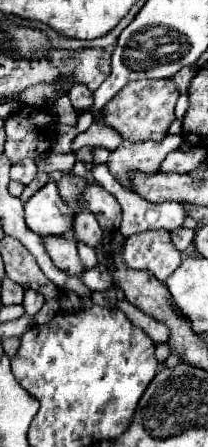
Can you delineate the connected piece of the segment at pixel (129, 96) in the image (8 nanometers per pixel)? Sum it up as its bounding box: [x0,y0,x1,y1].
[98,79,180,143]

